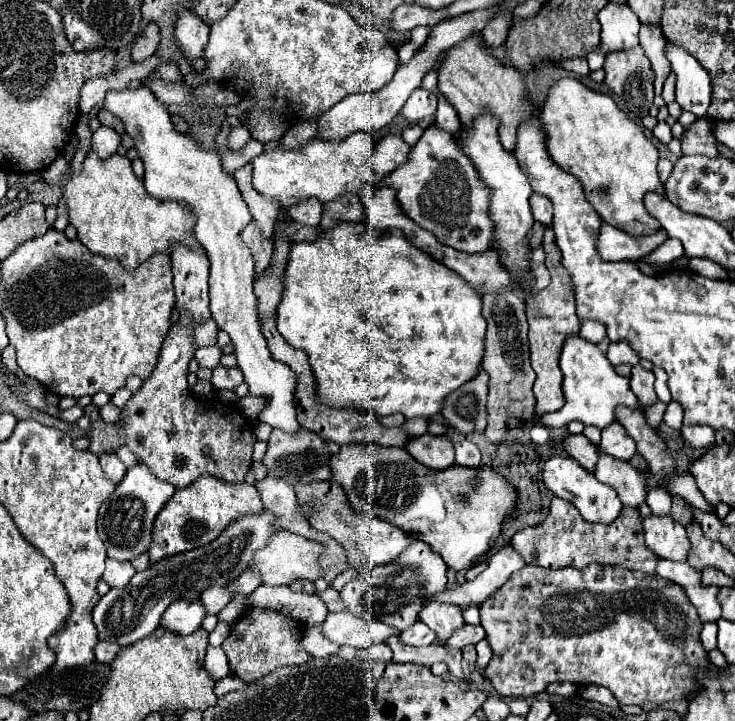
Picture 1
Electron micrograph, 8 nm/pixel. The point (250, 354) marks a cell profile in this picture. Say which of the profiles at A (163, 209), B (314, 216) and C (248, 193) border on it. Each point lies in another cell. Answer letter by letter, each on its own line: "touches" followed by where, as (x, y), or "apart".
A: touches (179, 202)
B: apart
C: touches (242, 197)

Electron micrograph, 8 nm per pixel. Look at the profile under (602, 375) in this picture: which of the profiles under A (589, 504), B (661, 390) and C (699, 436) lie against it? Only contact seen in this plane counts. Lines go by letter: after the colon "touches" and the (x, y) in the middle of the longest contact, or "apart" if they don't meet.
A: apart
B: apart
C: apart

